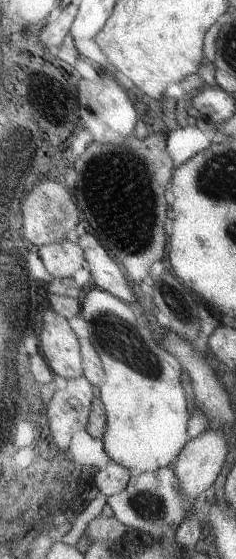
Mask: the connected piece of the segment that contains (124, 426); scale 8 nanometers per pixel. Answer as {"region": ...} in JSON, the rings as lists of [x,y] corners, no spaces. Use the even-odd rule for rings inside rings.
{"region":[[[92,289],[83,299],[81,317],[89,323],[91,339],[104,363],[106,378],[99,385],[100,399],[106,405],[108,420],[104,443],[113,462],[124,465],[134,475],[159,471],[171,467],[184,450],[189,439],[191,397],[185,382],[181,381],[181,365],[175,357],[159,347],[157,337],[153,341],[139,333],[139,321],[133,309],[104,289]]]}

